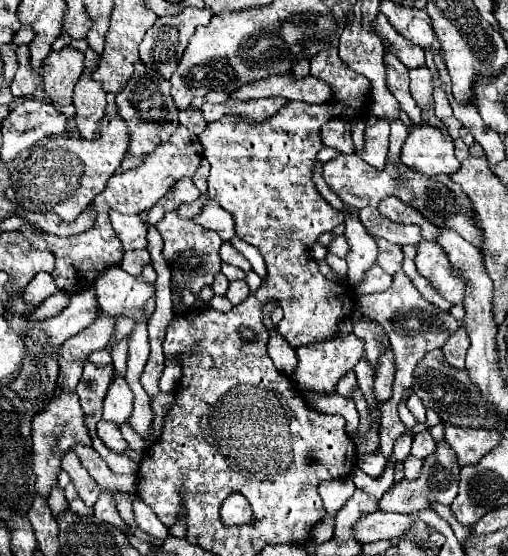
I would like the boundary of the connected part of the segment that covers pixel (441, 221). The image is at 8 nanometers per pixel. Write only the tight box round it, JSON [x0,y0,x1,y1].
[324,155,482,249]

